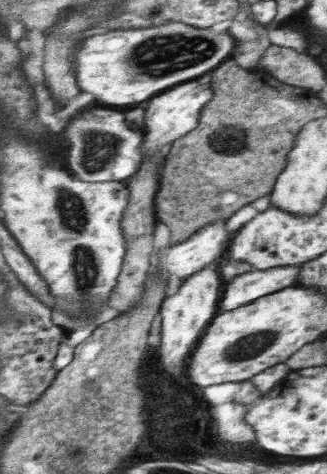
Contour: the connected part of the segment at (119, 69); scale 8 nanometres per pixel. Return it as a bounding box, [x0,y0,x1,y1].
[76,21,237,104]

